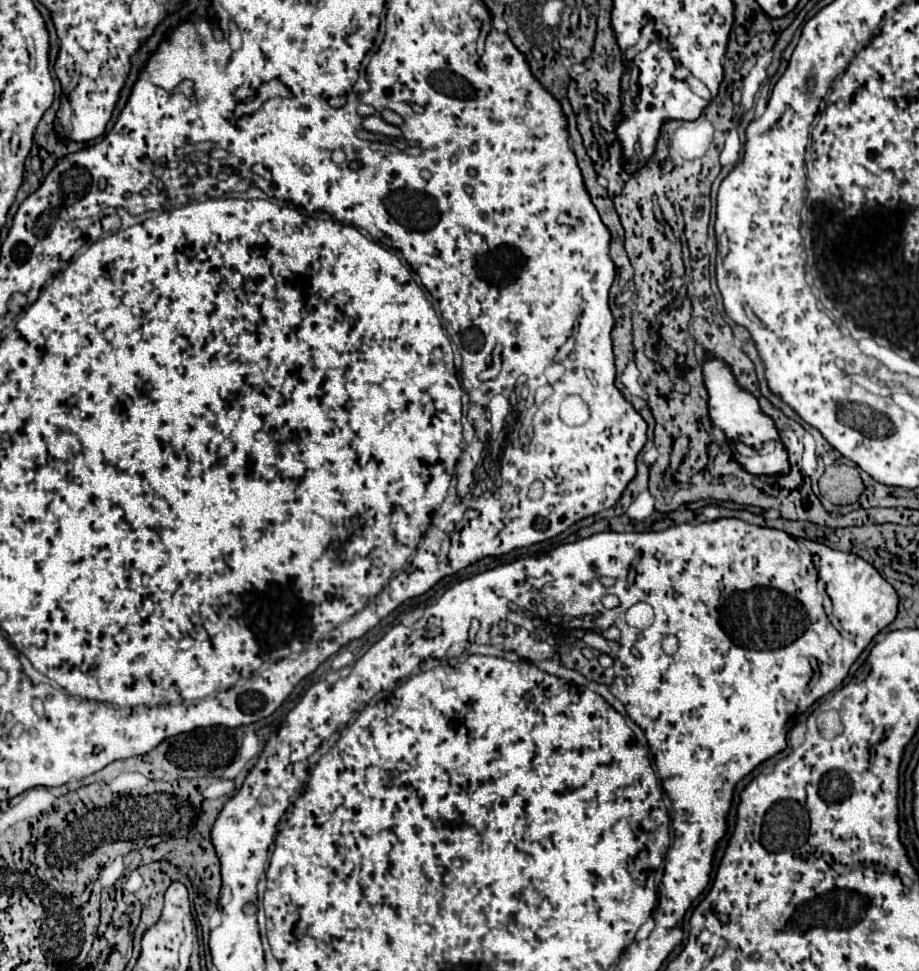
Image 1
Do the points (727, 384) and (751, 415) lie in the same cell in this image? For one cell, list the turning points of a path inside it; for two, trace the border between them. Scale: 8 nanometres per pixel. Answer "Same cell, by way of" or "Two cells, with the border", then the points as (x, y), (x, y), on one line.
Same cell, by way of (735, 400)

